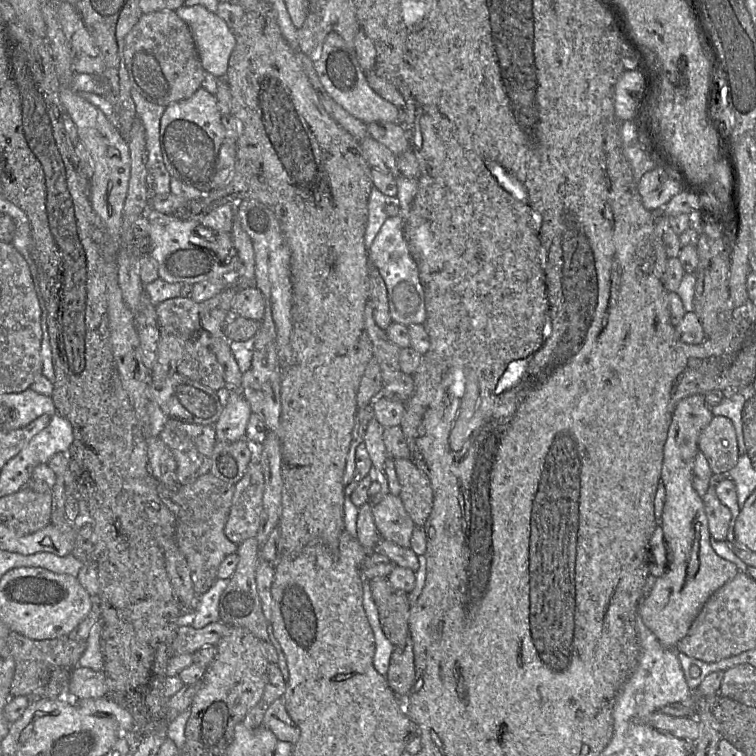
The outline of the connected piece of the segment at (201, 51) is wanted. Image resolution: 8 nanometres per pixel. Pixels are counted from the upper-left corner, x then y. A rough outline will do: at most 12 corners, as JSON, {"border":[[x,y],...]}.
{"border":[[182,5],[201,64],[225,78],[232,30],[202,5]]}

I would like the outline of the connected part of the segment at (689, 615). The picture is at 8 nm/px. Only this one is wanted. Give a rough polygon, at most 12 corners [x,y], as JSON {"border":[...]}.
{"border":[[704,395],[683,398],[664,444],[666,572],[638,612],[675,649],[739,572],[711,547],[693,488]]}

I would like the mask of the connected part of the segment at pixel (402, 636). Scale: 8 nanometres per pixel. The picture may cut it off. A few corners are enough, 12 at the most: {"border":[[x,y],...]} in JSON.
{"border":[[386,577],[369,585],[385,636],[410,640],[408,593]]}

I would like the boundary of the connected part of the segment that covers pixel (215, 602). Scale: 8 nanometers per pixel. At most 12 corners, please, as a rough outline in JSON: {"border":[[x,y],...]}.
{"border":[[230,579],[198,596],[186,622],[195,629],[220,620],[219,602]]}

